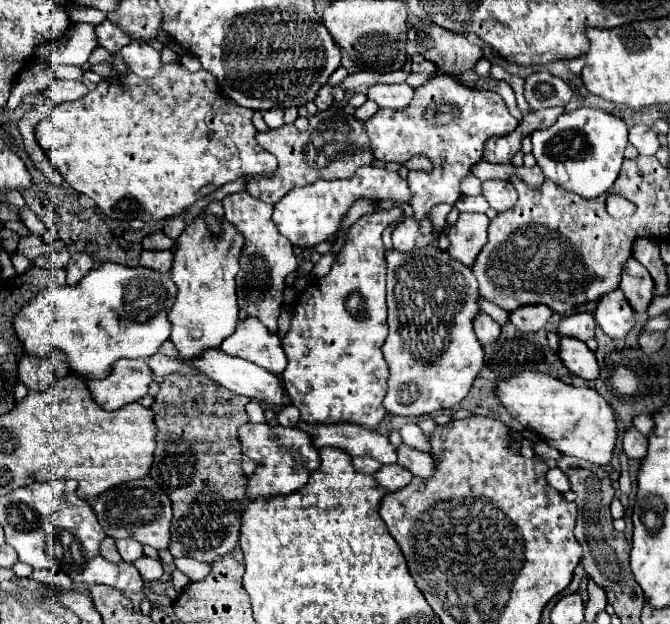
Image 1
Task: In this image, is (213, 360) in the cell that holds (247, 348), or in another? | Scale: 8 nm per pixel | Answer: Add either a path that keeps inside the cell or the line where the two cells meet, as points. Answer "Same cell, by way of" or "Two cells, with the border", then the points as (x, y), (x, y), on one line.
Two cells, with the border (219, 348), (227, 353), (227, 355), (240, 357), (241, 359), (251, 361), (251, 363), (256, 363), (279, 377)

